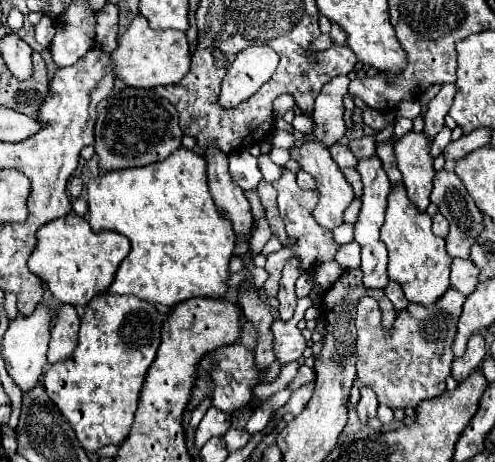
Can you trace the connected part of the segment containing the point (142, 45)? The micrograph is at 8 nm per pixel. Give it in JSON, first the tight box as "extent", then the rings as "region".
{"extent":[114,16,190,88],"region":[[[136,16],[128,26],[126,34],[120,38],[118,48],[114,50],[114,72],[116,78],[124,80],[128,86],[136,88],[154,88],[166,86],[182,80],[190,68],[190,48],[186,32],[178,30],[154,30],[146,24],[144,16]]]}

